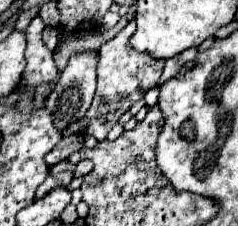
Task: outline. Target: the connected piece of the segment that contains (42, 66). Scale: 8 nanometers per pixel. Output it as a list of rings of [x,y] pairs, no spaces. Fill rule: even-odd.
[[[37,16],[25,30],[25,34],[27,34],[27,52],[25,52],[27,68],[21,76],[21,82],[27,86],[27,90],[33,90],[33,92],[41,84],[51,84],[51,86],[57,84],[57,66],[53,60],[53,52],[41,40],[43,28],[45,28],[45,24]]]

